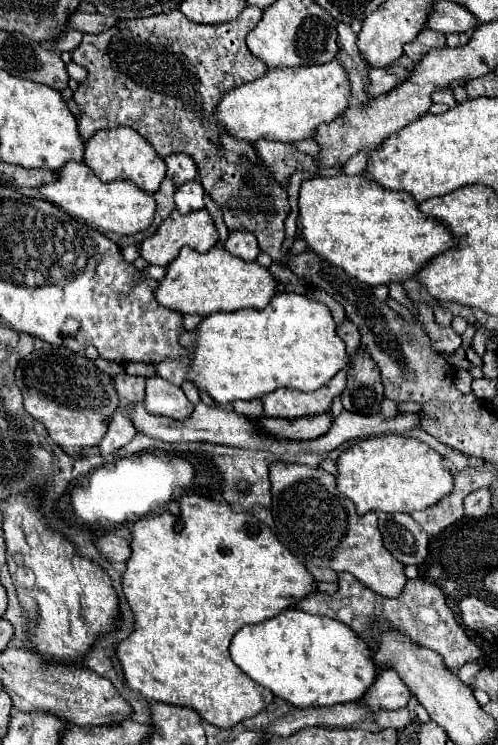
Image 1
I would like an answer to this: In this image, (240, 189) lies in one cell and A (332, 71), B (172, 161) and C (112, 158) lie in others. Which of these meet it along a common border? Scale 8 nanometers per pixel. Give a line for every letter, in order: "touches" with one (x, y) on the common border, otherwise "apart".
A: touches (218, 104)
B: touches (190, 157)
C: touches (134, 129)

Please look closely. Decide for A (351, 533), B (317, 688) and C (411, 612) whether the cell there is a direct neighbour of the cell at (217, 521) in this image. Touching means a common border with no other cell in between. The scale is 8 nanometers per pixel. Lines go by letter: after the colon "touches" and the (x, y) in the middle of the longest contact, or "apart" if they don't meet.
A: touches (289, 549)
B: touches (242, 669)
C: touches (305, 597)

